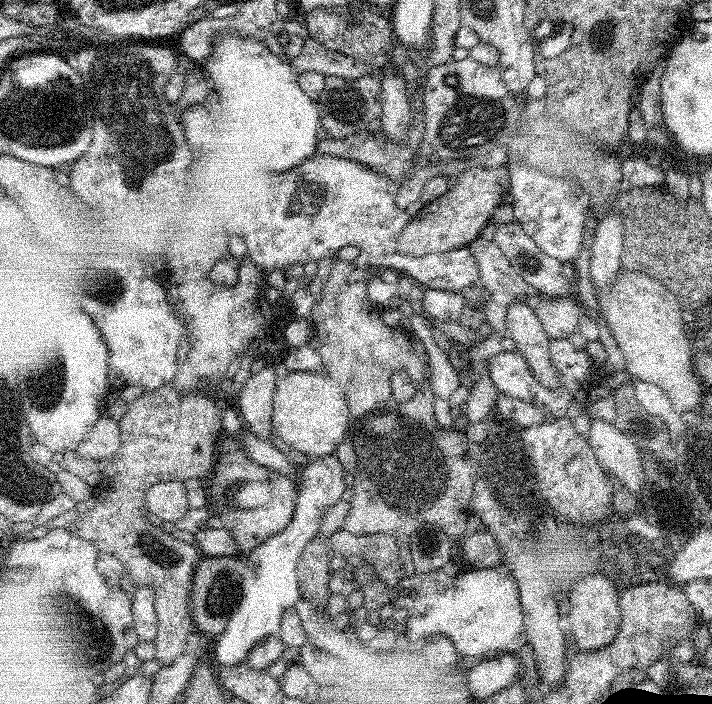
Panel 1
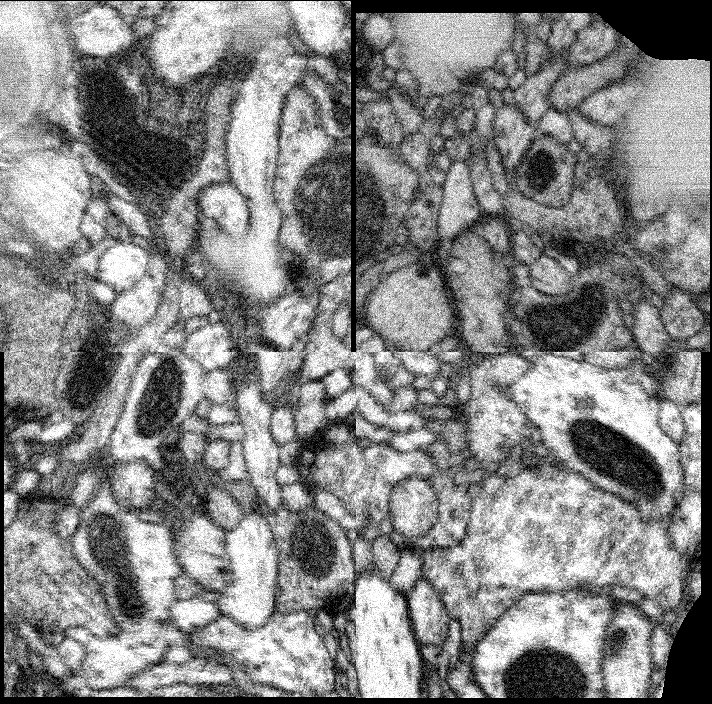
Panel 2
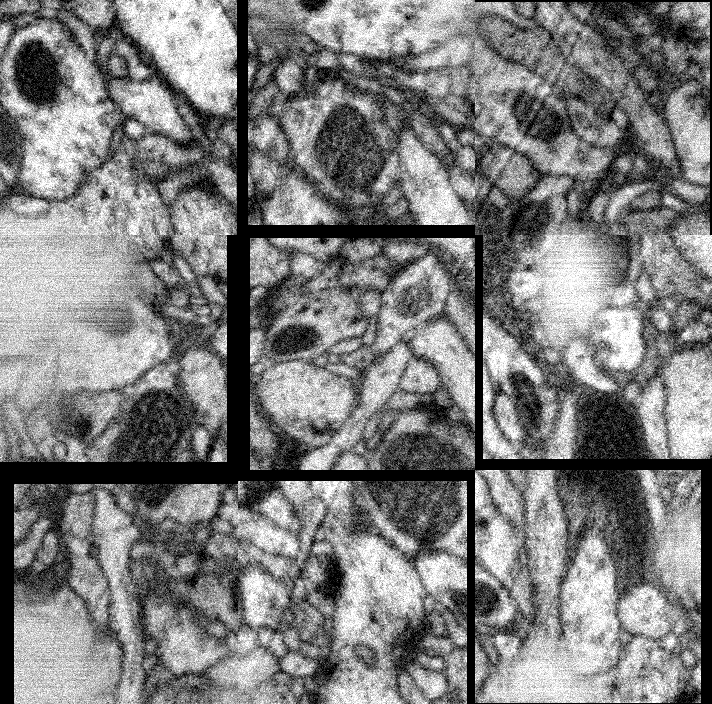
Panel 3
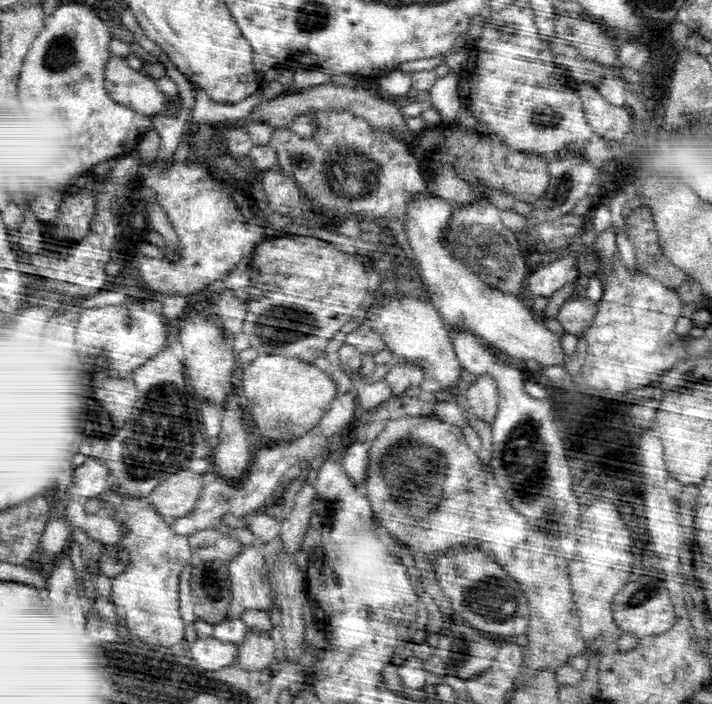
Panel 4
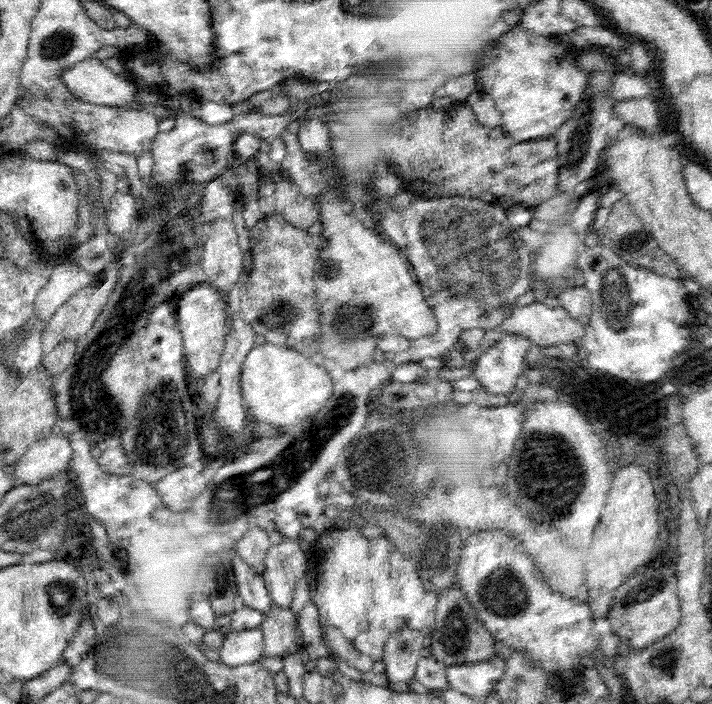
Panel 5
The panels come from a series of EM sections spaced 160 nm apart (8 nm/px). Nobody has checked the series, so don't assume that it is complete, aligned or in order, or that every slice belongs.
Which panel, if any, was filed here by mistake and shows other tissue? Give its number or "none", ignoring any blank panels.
none

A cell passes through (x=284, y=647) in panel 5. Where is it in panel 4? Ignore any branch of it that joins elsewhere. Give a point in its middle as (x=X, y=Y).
(x=257, y=651)

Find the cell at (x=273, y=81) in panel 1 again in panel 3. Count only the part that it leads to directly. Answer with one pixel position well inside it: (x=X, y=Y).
(x=158, y=2)

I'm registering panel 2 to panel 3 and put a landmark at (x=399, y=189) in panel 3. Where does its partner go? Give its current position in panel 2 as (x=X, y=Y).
(x=273, y=483)

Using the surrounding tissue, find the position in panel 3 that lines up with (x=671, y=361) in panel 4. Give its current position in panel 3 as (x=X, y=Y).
(x=678, y=352)

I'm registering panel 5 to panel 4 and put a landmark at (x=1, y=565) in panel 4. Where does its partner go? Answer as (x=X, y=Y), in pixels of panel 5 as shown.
(x=13, y=554)

